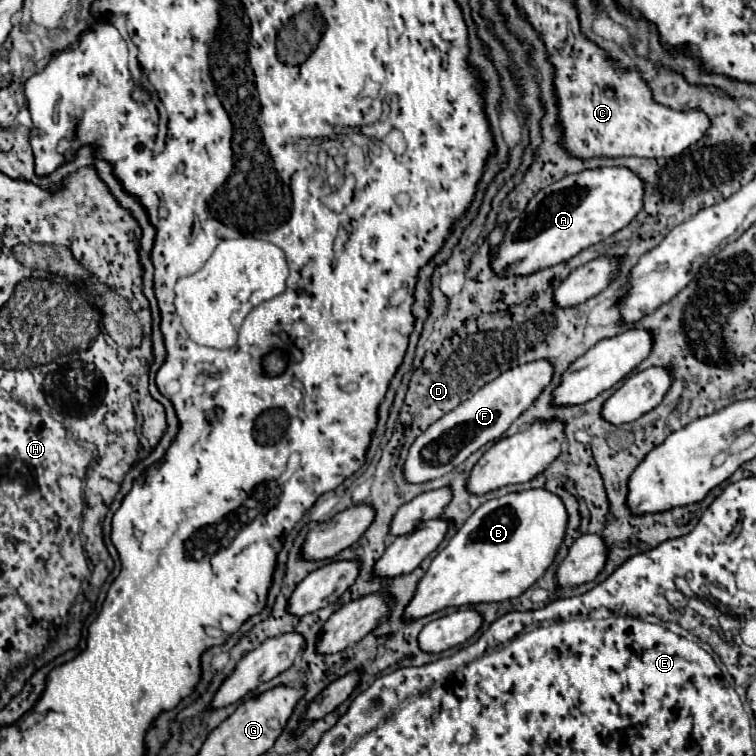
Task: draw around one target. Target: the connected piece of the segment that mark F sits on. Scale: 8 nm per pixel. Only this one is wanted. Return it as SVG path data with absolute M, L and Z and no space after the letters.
M537 360L537 362L511 368L503 372L499 378L495 378L493 382L485 384L469 400L461 402L457 408L453 408L435 424L431 424L411 444L403 466L403 478L411 484L423 484L423 482L441 478L443 474L459 466L475 450L485 446L489 440L501 438L511 426L511 422L519 418L519 414L527 410L531 402L541 394L541 390L549 384L551 376L553 376L553 366L547 360Z

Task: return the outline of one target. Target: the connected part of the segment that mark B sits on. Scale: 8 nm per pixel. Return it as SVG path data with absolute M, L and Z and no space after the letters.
M523 490L487 500L433 558L429 570L419 580L411 604L403 612L403 620L419 620L451 606L503 602L521 596L553 562L565 538L565 526L565 506L547 490Z

